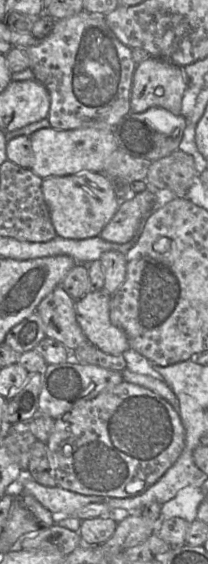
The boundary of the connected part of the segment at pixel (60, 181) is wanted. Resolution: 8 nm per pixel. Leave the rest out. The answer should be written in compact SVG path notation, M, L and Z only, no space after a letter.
M85 171L48 177L42 180L41 188L55 232L65 239L82 240L99 236L119 207L113 183L103 173Z

